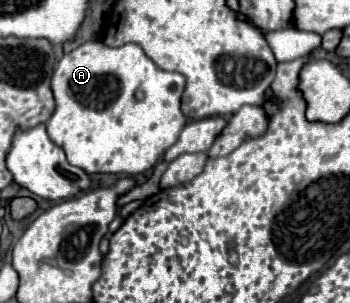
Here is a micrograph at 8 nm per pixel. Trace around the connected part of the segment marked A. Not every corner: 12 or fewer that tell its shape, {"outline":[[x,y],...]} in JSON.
{"outline":[[137,44],[59,60],[47,134],[89,174],[177,142],[185,78]]}

